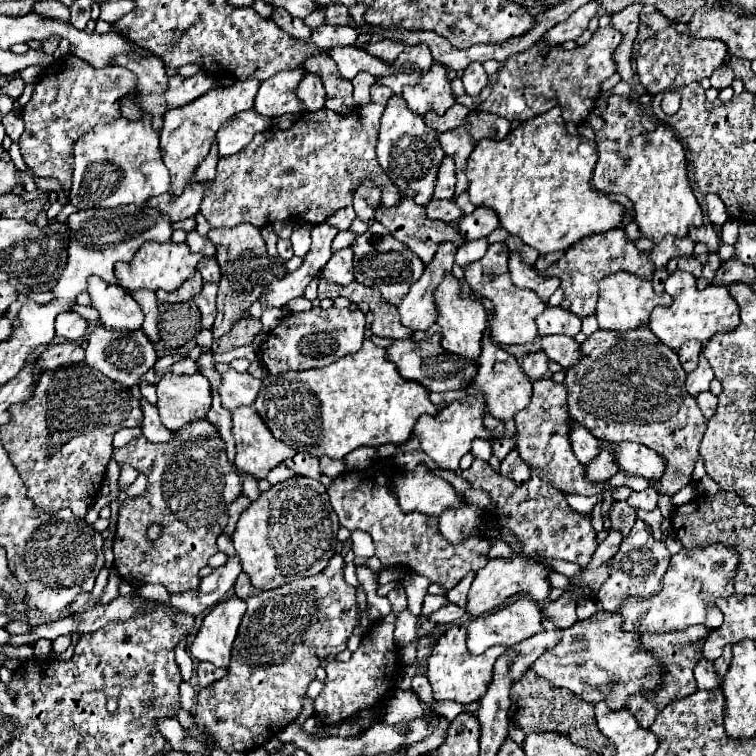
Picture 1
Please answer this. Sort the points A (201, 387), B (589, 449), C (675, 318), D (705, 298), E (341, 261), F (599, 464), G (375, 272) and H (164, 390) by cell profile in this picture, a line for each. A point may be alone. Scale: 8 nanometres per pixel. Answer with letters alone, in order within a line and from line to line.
A H
B
C D
E
F
G

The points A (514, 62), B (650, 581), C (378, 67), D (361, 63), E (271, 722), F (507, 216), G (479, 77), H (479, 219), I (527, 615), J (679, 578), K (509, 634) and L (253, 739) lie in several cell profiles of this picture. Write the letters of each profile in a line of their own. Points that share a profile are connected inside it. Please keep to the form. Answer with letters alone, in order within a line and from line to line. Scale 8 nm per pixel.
A
B
C D
E L
F
G
H
I K
J

